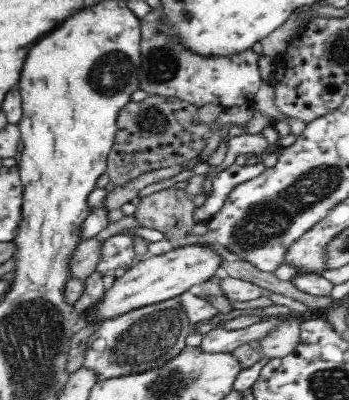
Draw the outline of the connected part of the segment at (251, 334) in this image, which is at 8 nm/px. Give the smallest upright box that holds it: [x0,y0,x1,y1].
[198,318,281,353]

